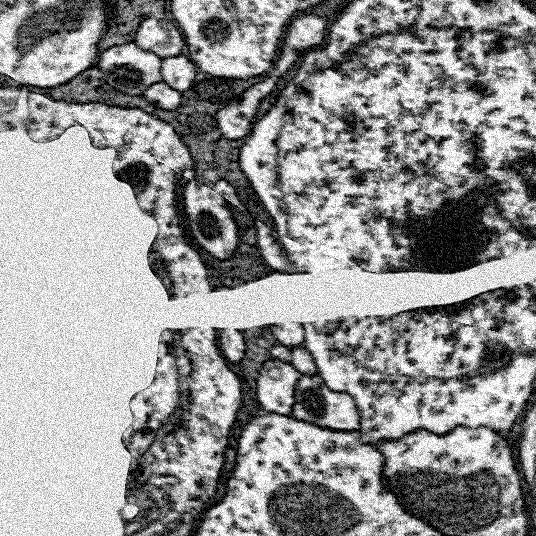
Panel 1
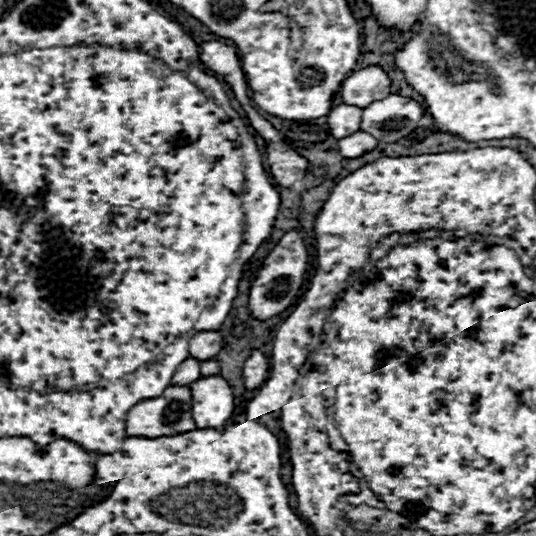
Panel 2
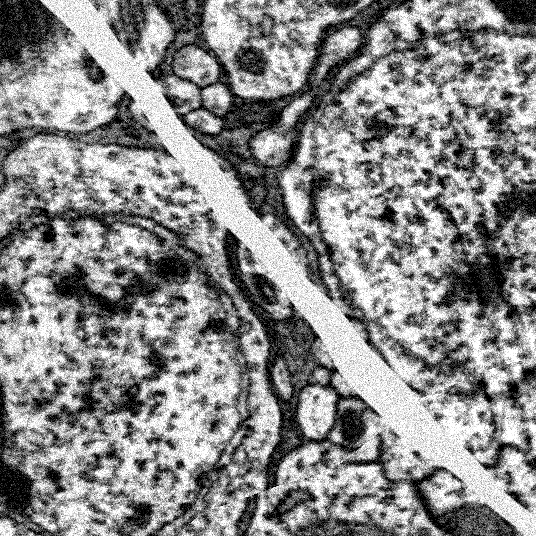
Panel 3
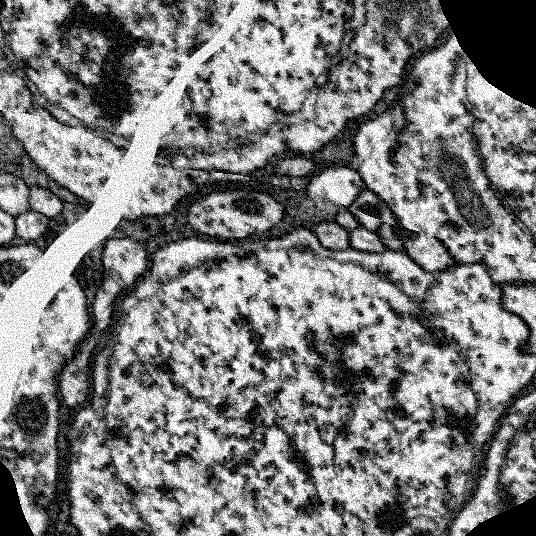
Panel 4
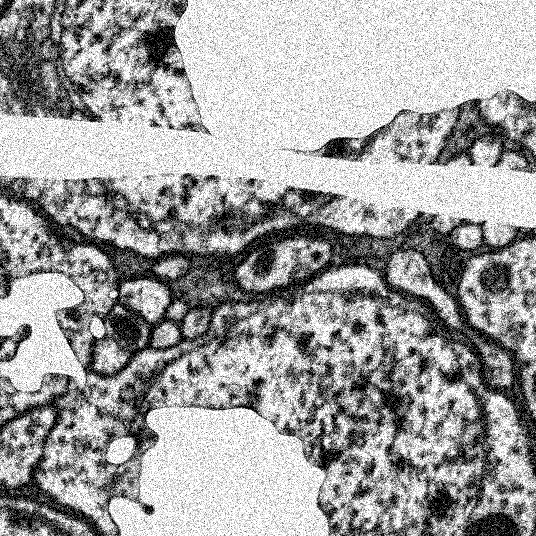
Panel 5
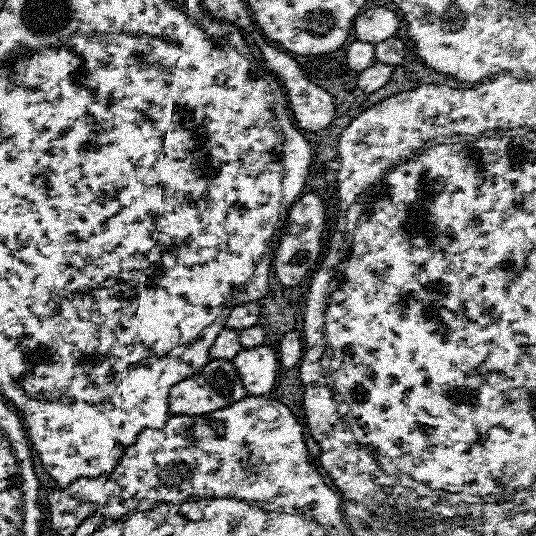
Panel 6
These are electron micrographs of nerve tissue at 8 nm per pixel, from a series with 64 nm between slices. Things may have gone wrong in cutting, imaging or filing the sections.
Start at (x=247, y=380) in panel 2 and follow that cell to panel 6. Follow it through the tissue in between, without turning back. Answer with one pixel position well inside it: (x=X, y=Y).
(x=291, y=349)

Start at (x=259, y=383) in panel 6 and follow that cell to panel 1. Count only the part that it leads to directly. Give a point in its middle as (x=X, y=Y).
(x=275, y=387)

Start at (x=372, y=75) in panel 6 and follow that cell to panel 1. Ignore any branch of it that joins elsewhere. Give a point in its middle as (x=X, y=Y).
(x=165, y=99)

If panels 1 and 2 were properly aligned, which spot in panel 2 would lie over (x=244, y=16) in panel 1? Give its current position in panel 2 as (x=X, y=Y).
(x=283, y=57)

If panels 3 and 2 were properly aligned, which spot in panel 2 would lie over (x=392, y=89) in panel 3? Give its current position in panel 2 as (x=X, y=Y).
(x=169, y=101)

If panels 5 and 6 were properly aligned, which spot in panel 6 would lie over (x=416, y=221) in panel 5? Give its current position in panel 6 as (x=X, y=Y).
(x=366, y=110)

